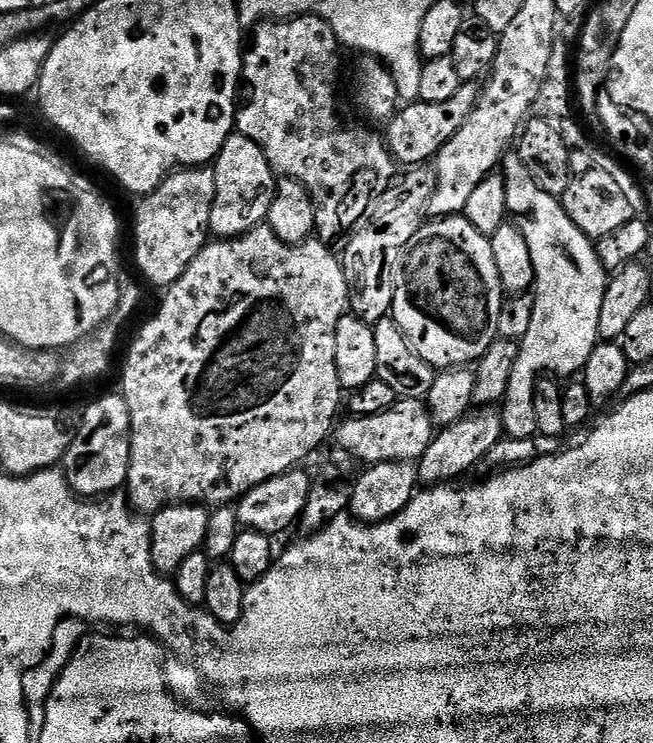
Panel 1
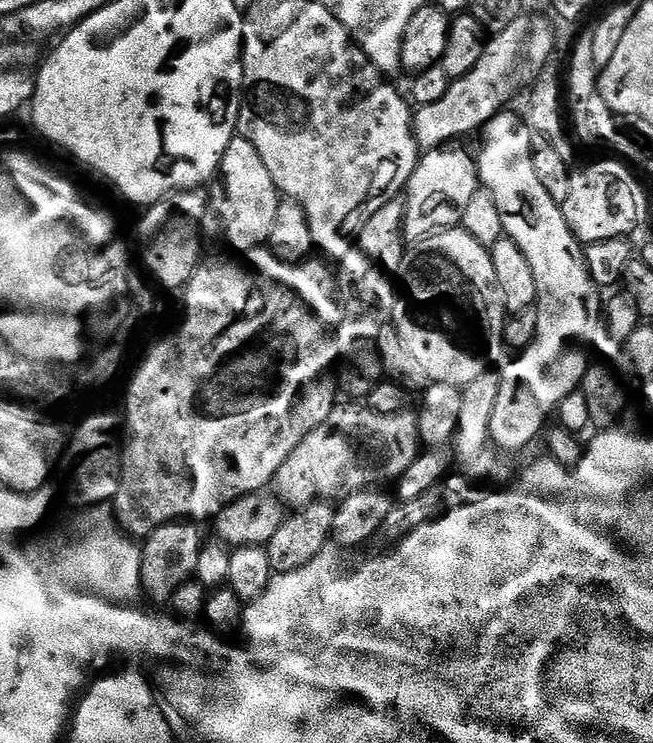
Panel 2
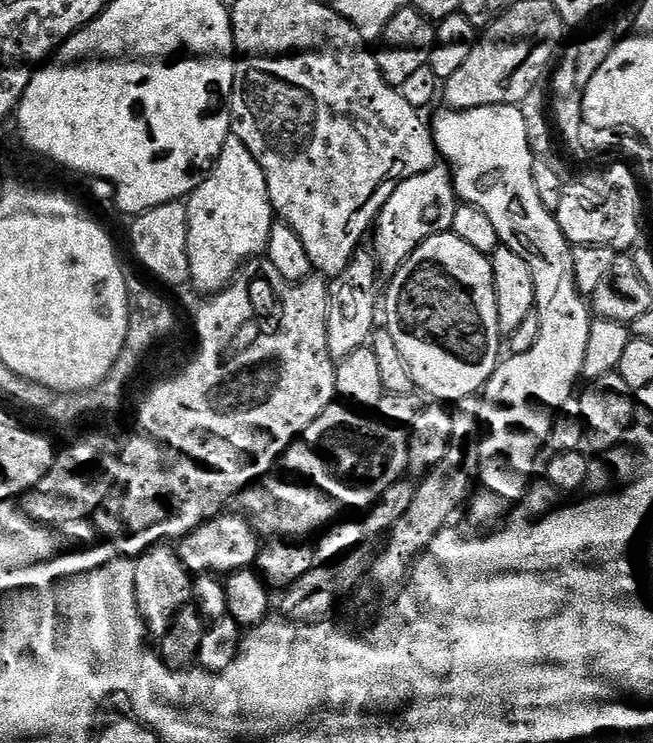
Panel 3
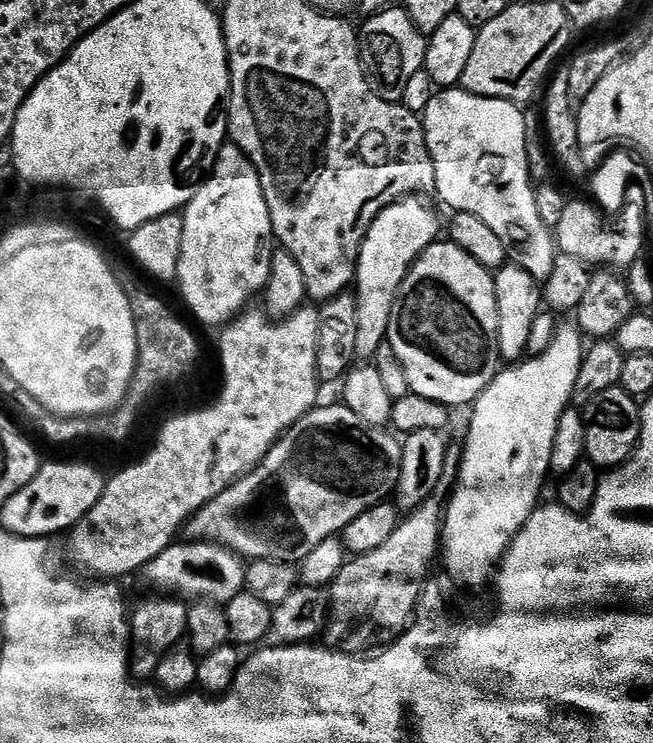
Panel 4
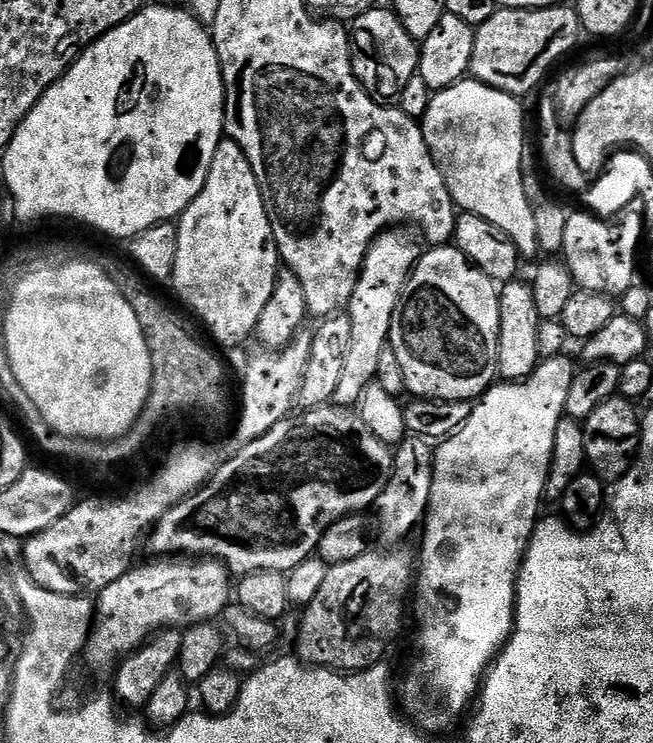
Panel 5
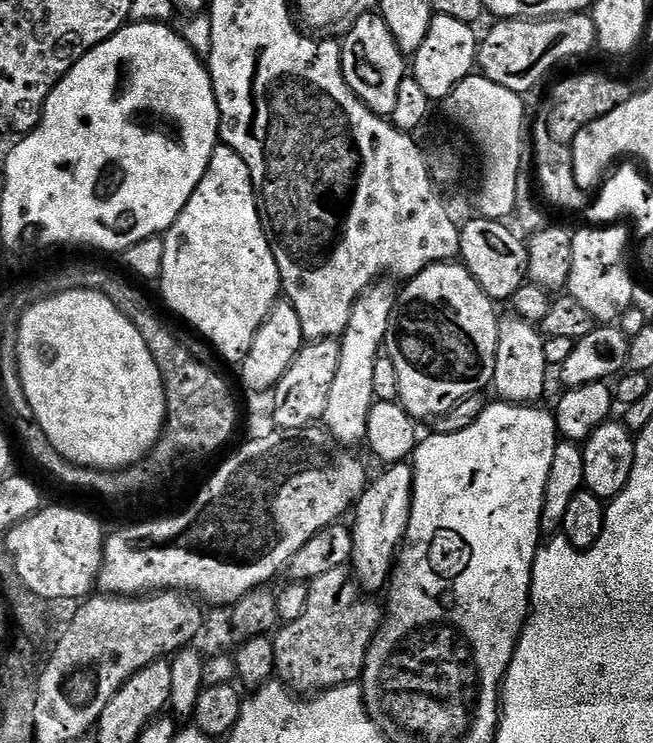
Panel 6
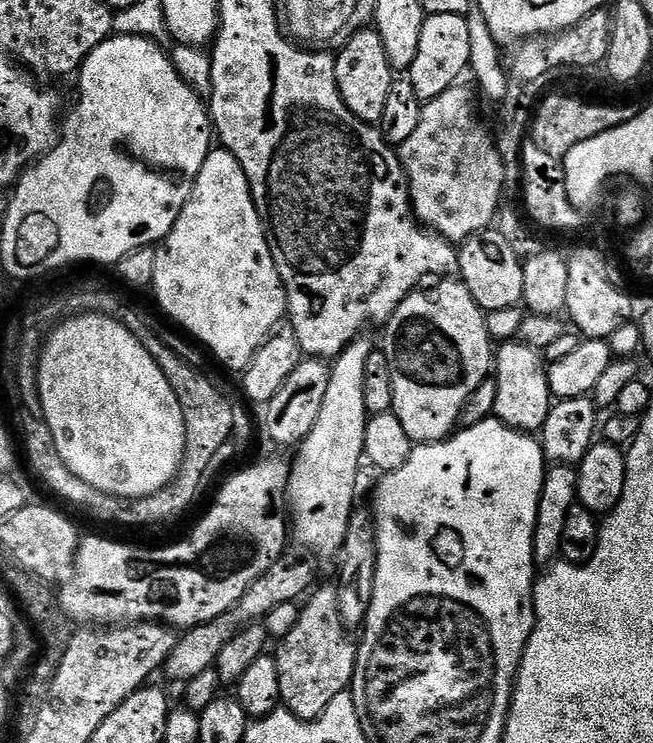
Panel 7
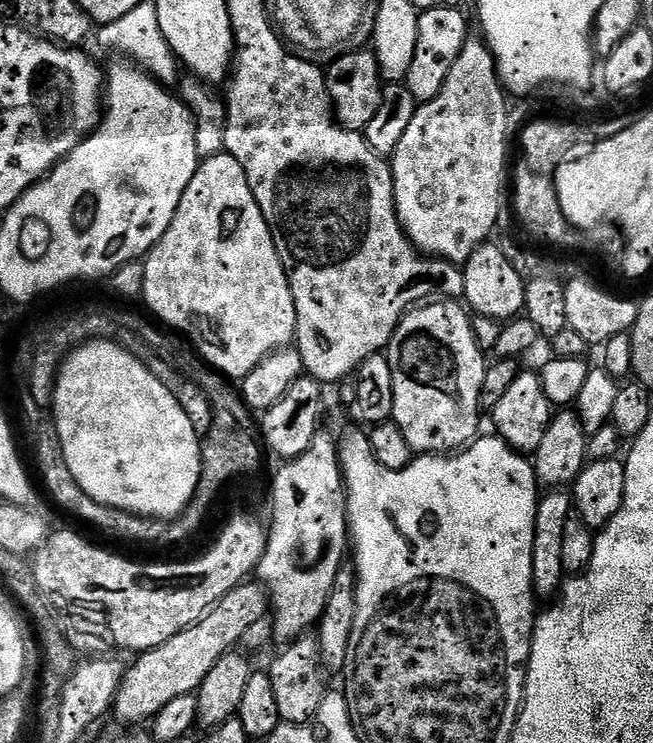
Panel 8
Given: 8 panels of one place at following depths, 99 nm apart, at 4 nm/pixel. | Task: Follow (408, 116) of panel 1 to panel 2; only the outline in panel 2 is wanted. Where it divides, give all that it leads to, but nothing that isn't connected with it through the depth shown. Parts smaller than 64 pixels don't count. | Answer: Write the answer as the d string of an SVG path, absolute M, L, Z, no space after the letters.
M528 14L519 16L517 20L510 22L510 26L506 26L506 30L495 33L489 39L478 66L474 66L470 74L453 80L446 94L438 98L438 102L422 104L415 109L412 118L412 133L415 134L416 143L421 149L442 148L449 142L455 141L452 140L455 136L468 136L474 131L477 133L485 124L490 123L498 112L503 111L509 105L507 103L520 91L523 93L536 79L539 72L549 64L553 59L552 51L556 48L556 32L552 29L550 21L543 20L540 16L530 16Z

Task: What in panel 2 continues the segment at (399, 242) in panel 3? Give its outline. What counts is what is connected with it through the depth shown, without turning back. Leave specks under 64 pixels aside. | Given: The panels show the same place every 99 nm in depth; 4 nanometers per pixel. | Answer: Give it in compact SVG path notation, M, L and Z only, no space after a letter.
M456 146L429 148L416 163L414 174L408 179L404 205L403 235L415 242L431 236L442 228L455 228L463 225L466 206L470 198L481 191L480 169L475 155L463 152Z

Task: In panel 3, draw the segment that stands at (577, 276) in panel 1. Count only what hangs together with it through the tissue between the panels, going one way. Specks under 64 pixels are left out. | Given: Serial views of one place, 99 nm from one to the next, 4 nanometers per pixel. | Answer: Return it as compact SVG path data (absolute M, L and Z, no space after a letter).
M483 104L480 108L465 112L448 110L445 113L445 116L431 121L430 127L437 153L448 159L446 164L452 173L457 197L463 203L482 210L482 214L490 218L503 247L514 250L518 258L526 258L526 266L530 266L530 274L534 278L536 311L540 314L538 342L534 342L534 347L526 350L526 354L501 359L482 389L480 423L483 436L478 445L478 484L484 489L481 492L479 489L471 497L466 513L476 524L495 525L503 521L509 509L527 494L533 483L532 471L536 468L536 459L552 435L554 414L559 413L564 403L573 399L577 391L576 380L581 379L582 358L586 358L586 342L590 342L590 326L594 316L589 301L580 295L574 282L573 245L562 234L554 213L542 206L542 198L538 198L538 189L534 187L533 154L526 138L526 122L519 107L515 104Z

